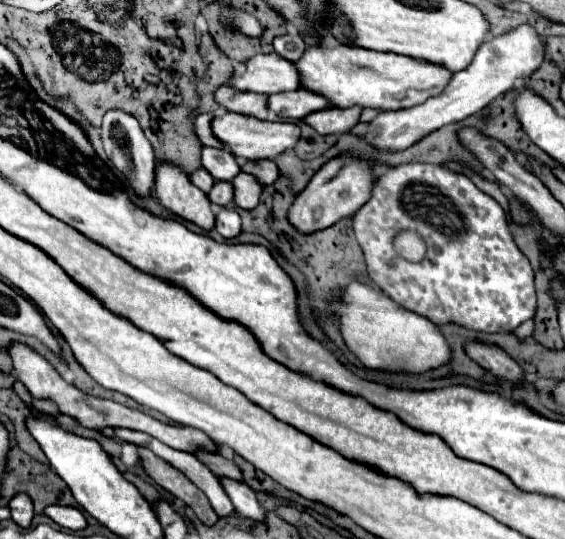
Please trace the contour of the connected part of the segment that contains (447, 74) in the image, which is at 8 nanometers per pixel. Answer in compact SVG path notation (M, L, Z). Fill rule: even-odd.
M347 44L309 46L297 62L297 70L303 74L303 86L309 90L319 90L319 94L327 94L335 108L363 106L379 110L401 110L417 106L419 102L441 94L453 76L453 72L443 64L401 56L395 52L355 48Z

